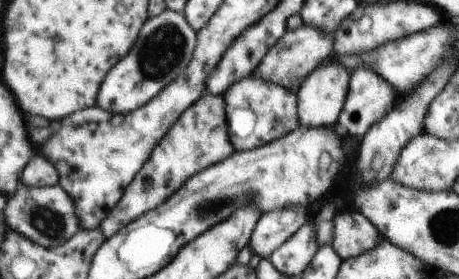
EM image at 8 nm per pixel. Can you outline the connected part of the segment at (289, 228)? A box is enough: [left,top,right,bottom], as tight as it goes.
[249,206,307,259]

